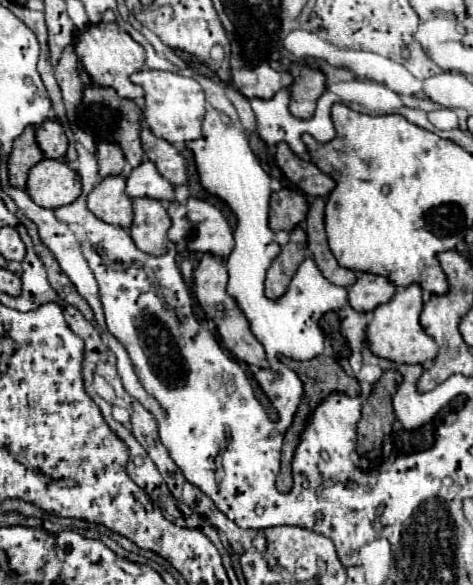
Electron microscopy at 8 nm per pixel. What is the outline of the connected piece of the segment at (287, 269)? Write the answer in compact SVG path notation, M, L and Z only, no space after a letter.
M295 227L289 233L289 243L281 247L279 257L271 263L267 269L267 281L265 281L265 293L267 297L279 297L285 293L291 277L295 275L299 263L307 257L307 237L301 227Z

